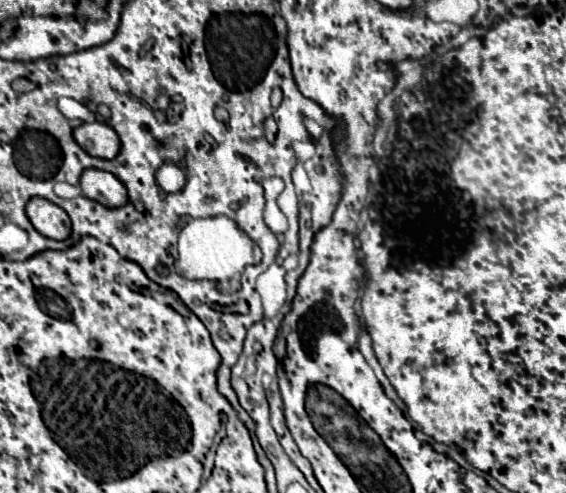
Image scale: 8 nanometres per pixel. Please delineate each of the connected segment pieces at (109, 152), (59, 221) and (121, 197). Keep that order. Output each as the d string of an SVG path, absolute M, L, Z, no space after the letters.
M90 122L74 128L74 140L90 154L96 158L114 158L120 150L120 140L118 134L102 124L102 122Z
M34 196L26 204L26 214L32 226L46 238L64 240L70 234L70 218L66 216L66 212L60 206L56 206L54 202L46 198Z
M88 168L80 176L80 190L90 200L96 200L108 208L118 208L126 204L126 188L124 184L106 170Z

